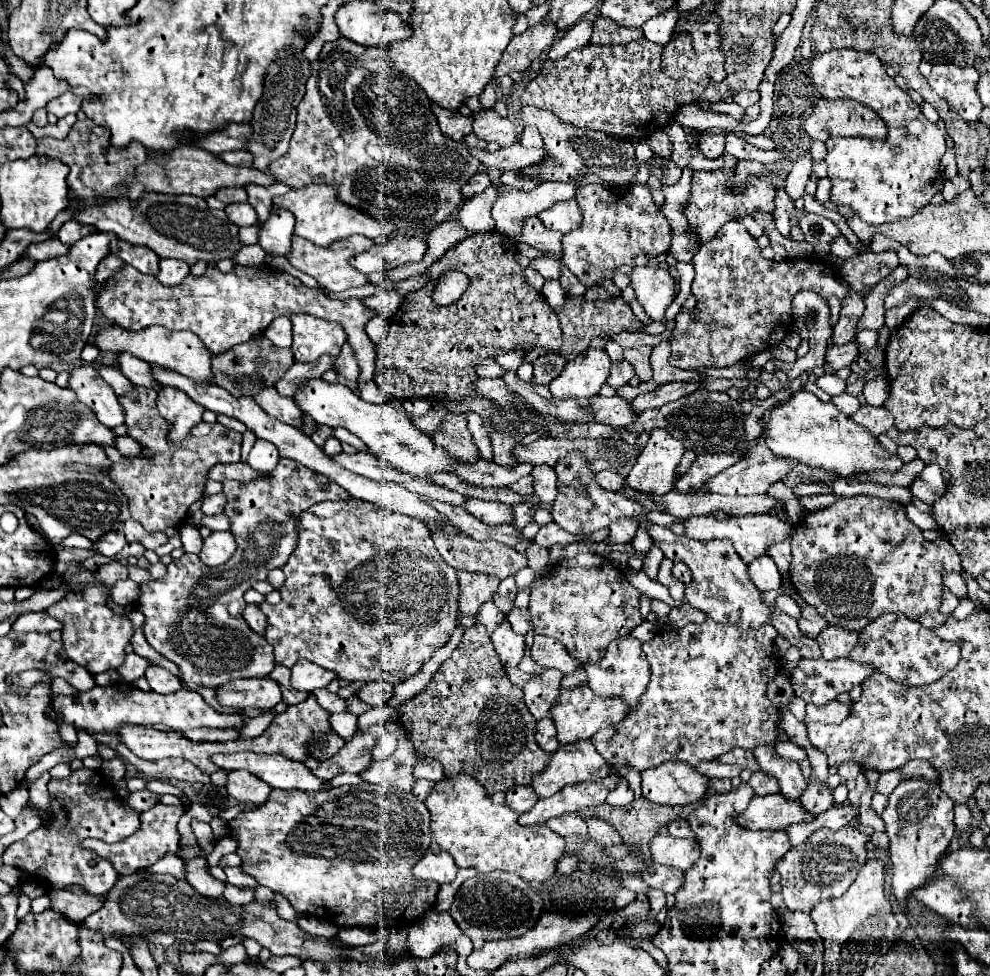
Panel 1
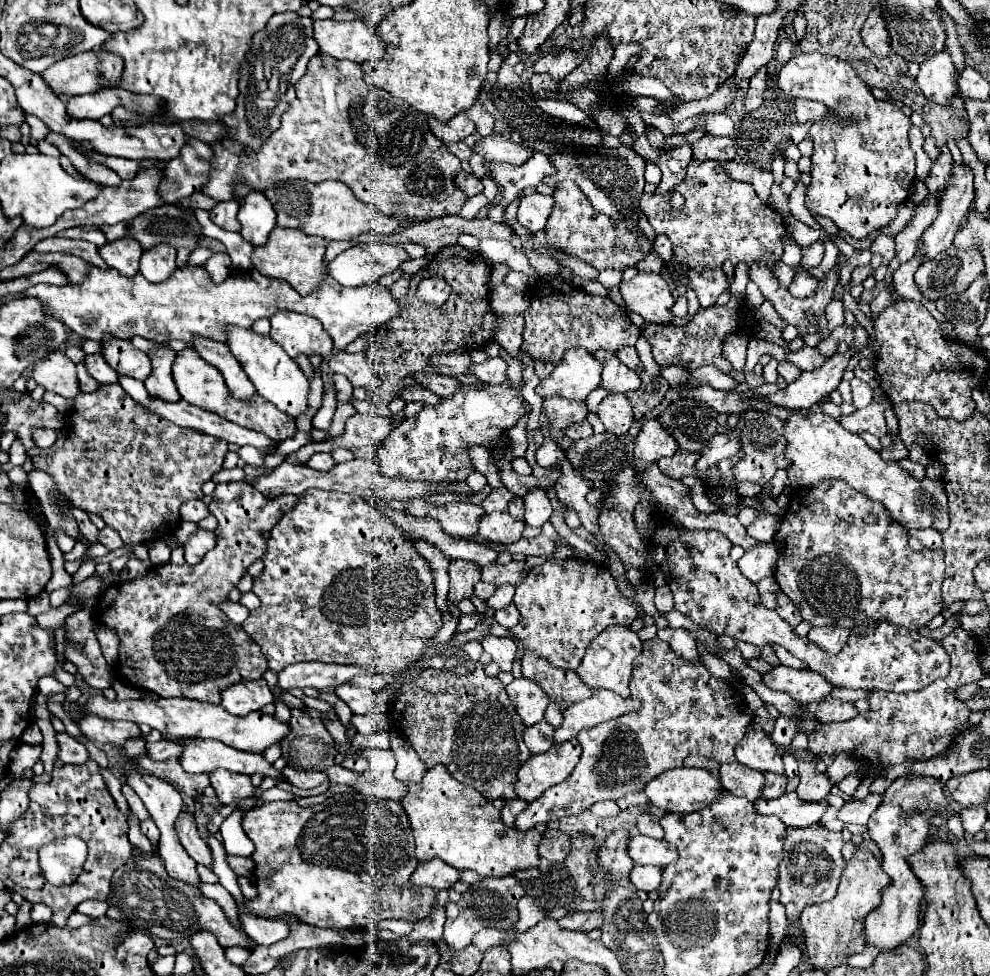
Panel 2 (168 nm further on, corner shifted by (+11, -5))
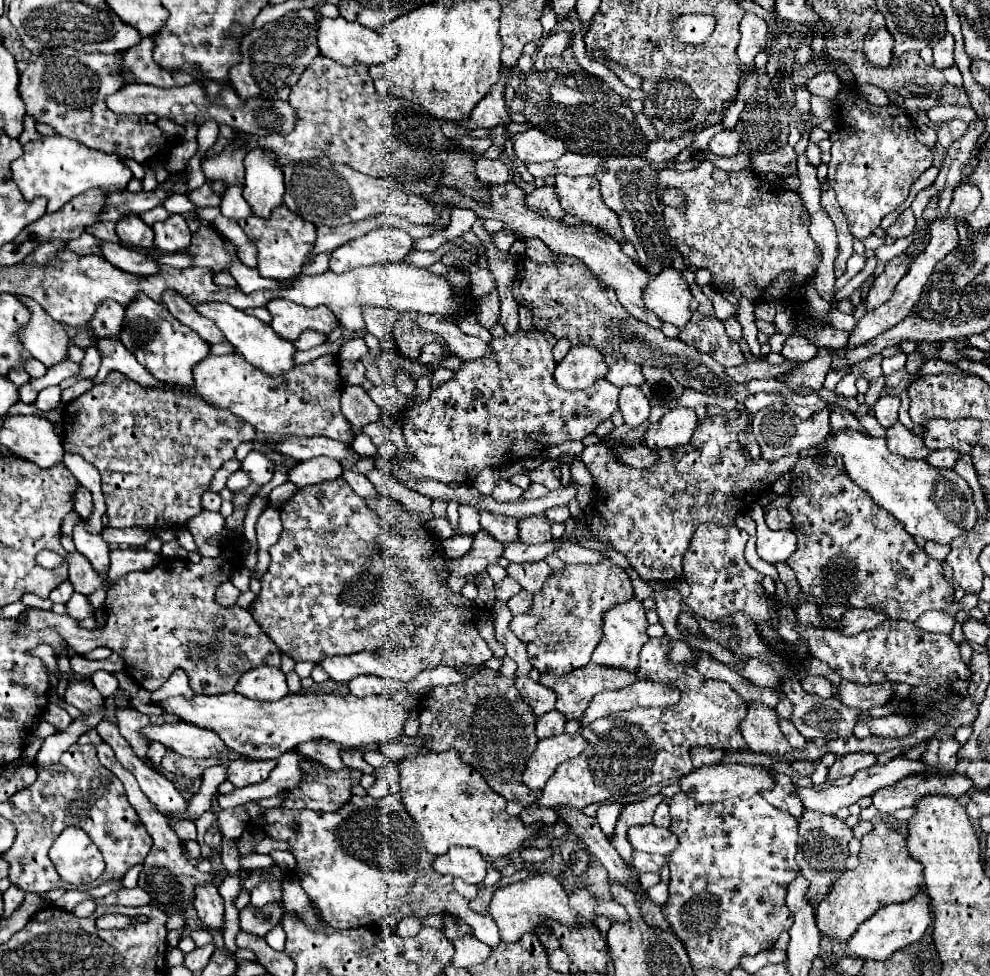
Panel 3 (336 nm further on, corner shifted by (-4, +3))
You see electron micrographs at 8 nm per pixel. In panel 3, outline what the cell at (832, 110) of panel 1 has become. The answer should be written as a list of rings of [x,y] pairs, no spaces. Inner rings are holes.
[[[832,72],[818,74],[816,78],[812,78],[812,82],[806,84],[806,88],[808,88],[810,94],[822,96],[822,98],[828,98],[828,100],[834,100],[834,98],[836,98],[838,86],[840,86],[840,80],[838,80],[838,76],[832,74]]]

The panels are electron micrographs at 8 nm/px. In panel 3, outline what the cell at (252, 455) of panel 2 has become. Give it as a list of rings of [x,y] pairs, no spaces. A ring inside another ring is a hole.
[[[252,450],[242,462],[242,470],[246,470],[254,482],[268,484],[272,480],[272,474],[274,474],[274,464],[266,454]]]

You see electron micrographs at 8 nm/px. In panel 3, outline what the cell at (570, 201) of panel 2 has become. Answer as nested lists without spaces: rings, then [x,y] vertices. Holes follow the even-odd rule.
[[[556,176],[556,194],[564,212],[590,222],[594,228],[606,232],[616,242],[624,244],[626,238],[620,228],[618,216],[602,202],[600,186],[594,176]]]

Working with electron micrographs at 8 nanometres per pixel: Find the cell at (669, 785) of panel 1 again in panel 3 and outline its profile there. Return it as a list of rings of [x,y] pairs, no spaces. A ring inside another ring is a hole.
[[[716,764],[716,766],[700,766],[690,774],[684,774],[678,780],[678,786],[684,794],[688,794],[696,802],[724,802],[728,798],[750,798],[756,792],[772,788],[772,776],[760,766],[744,766],[744,764]]]

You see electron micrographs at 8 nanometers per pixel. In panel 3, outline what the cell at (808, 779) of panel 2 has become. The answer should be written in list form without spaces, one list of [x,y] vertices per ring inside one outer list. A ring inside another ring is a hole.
[[[856,752],[856,754],[846,754],[840,756],[830,768],[828,768],[828,780],[838,780],[842,776],[854,776],[858,770],[870,768],[876,762],[874,754],[868,752]]]

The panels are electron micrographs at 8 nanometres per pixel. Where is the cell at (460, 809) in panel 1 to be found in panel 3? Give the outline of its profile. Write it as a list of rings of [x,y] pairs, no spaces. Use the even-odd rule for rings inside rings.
[[[456,750],[424,752],[416,758],[400,762],[400,794],[402,804],[418,822],[428,852],[440,856],[450,846],[468,846],[480,850],[486,862],[510,858],[532,844],[542,832],[544,824],[524,824],[518,816],[506,814],[506,798],[496,794],[484,778],[460,760]]]

